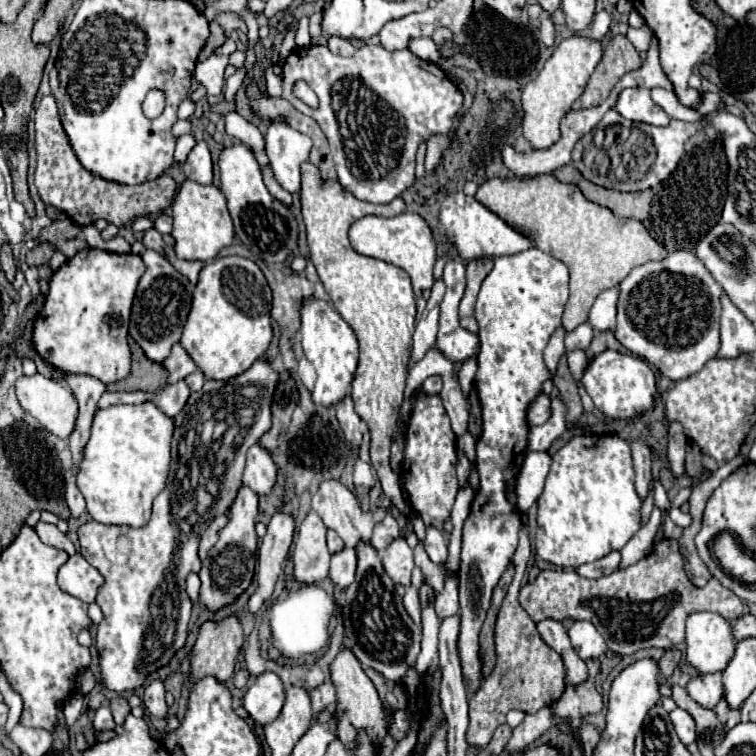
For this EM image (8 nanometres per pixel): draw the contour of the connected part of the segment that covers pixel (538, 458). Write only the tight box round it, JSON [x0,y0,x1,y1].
[517,453,551,513]

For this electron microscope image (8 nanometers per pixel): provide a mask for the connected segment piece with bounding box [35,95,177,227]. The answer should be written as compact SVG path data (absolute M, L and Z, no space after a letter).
M47 95L39 101L39 107L35 109L35 131L37 131L35 187L45 205L53 205L59 211L65 211L77 225L85 227L95 219L105 219L121 227L131 223L137 217L147 217L147 215L155 217L171 205L177 185L169 175L131 187L131 185L105 181L85 171L67 141L53 95Z

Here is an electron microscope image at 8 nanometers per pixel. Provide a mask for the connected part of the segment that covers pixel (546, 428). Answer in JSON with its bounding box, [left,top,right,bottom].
[527,399,565,451]

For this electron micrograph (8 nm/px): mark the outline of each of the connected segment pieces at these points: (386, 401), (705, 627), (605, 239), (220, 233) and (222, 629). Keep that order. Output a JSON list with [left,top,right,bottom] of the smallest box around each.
[[301,165,415,513],[685,613,735,673],[475,175,667,331],[173,181,233,261],[189,615,243,683]]

